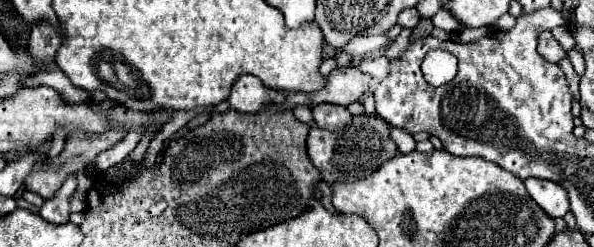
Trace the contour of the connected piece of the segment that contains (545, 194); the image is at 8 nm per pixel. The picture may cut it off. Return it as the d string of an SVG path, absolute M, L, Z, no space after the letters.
M526 179L524 181L530 197L550 215L550 217L564 217L568 209L568 193L562 185L546 179Z

